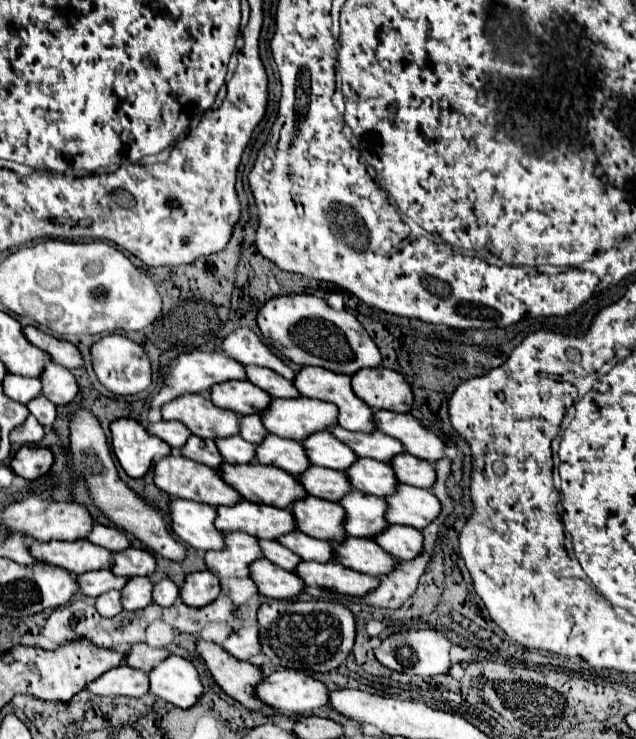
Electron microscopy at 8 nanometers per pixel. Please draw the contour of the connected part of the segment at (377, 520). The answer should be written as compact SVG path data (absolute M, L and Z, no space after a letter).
M351 489L347 495L339 499L339 505L345 509L343 527L347 535L353 537L375 537L381 529L387 527L385 523L385 499L383 497L369 497L367 493L357 493Z

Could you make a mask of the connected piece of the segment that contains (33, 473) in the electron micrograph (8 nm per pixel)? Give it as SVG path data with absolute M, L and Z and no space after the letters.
M27 445L21 447L9 463L11 471L27 481L43 477L51 469L51 465L53 465L53 453L49 449L27 447Z

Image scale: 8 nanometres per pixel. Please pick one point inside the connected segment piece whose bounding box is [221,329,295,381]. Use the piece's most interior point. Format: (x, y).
(243, 345)

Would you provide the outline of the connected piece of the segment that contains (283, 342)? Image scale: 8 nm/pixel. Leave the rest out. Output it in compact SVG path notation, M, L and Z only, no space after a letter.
M279 295L265 301L257 311L257 325L271 347L297 365L323 367L343 375L353 375L363 367L381 365L377 345L357 317L347 311L331 309L315 295Z

